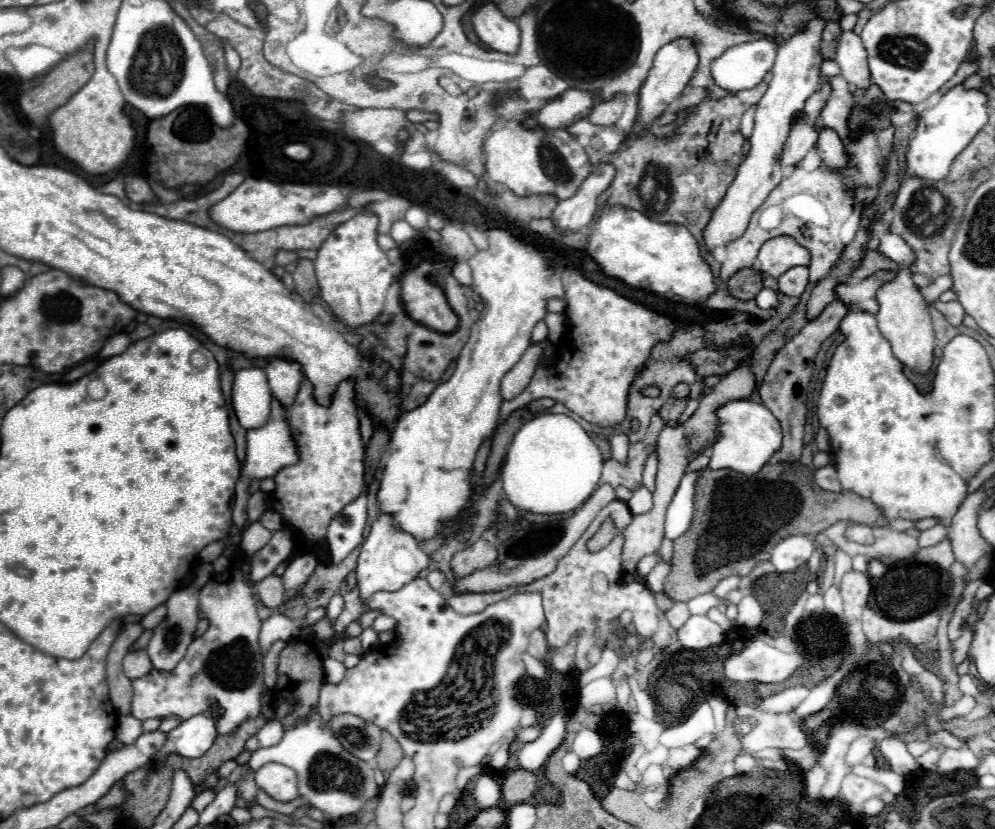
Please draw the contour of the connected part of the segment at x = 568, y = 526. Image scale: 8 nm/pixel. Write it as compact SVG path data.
M602 484L594 490L594 494L584 502L582 508L576 510L574 516L562 518L558 522L546 522L546 524L532 524L520 528L512 538L502 542L498 546L500 550L500 560L494 566L488 566L484 570L474 572L472 576L466 576L462 580L456 580L452 588L456 592L494 592L502 590L506 586L516 586L516 584L530 584L542 576L548 576L558 560L574 546L574 542L584 534L584 530L590 526L590 522L596 518L596 514L608 504L616 500L614 488L610 484Z

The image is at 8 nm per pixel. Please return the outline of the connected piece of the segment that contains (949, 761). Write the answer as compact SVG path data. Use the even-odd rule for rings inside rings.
M958 748L958 750L946 750L938 762L938 772L948 774L956 770L976 770L978 758L968 750L968 748Z

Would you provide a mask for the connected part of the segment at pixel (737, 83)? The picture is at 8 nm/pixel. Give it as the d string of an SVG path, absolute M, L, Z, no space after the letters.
M760 38L728 48L710 66L714 82L726 92L738 92L754 88L764 80L764 74L772 68L776 58L776 44Z

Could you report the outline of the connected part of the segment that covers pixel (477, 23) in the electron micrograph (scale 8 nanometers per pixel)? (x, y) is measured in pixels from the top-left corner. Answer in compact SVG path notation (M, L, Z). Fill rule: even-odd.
M484 2L472 12L472 28L480 42L492 50L514 54L520 46L520 30L514 20L504 16L494 2Z

